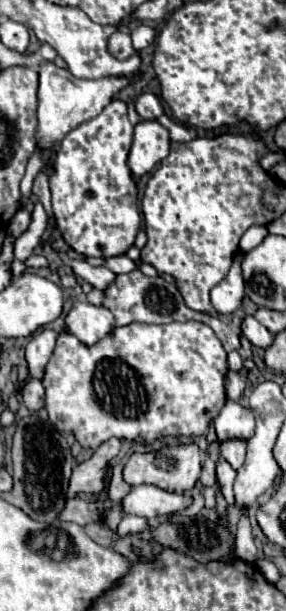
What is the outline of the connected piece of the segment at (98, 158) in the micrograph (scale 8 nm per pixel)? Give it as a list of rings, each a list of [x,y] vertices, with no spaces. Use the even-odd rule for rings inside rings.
[[[113,100],[99,116],[71,130],[57,152],[53,174],[49,176],[49,188],[53,196],[53,214],[63,240],[79,254],[87,258],[113,258],[127,254],[133,246],[137,230],[141,226],[141,216],[137,208],[137,186],[133,182],[127,156],[133,140],[133,124],[127,116],[127,104],[123,100]]]

